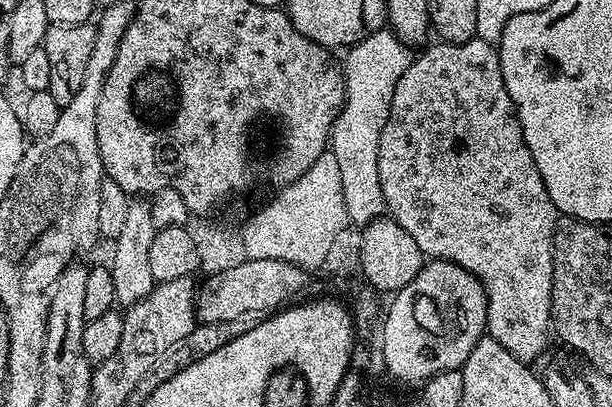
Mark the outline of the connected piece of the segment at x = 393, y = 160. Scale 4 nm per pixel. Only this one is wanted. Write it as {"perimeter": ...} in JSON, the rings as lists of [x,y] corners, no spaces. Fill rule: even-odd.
{"perimeter":[[[478,37],[464,43],[442,41],[433,43],[424,46],[418,52],[420,55],[416,54],[412,58],[405,73],[401,73],[401,81],[397,81],[397,89],[393,89],[393,105],[389,109],[389,121],[385,121],[385,129],[381,129],[381,145],[377,149],[377,177],[381,177],[383,205],[386,214],[405,229],[414,241],[417,241],[424,256],[456,263],[461,265],[461,269],[472,271],[477,276],[487,294],[486,334],[493,341],[497,341],[497,345],[509,349],[513,357],[531,365],[534,364],[534,359],[542,357],[543,350],[547,347],[547,338],[552,338],[553,335],[551,322],[553,241],[551,239],[555,236],[557,212],[549,197],[549,189],[545,189],[545,181],[537,169],[537,161],[533,161],[533,153],[529,153],[529,145],[525,145],[525,137],[515,106],[509,97],[509,89],[505,89],[505,77],[501,73],[501,61],[496,44],[486,43]]]}

